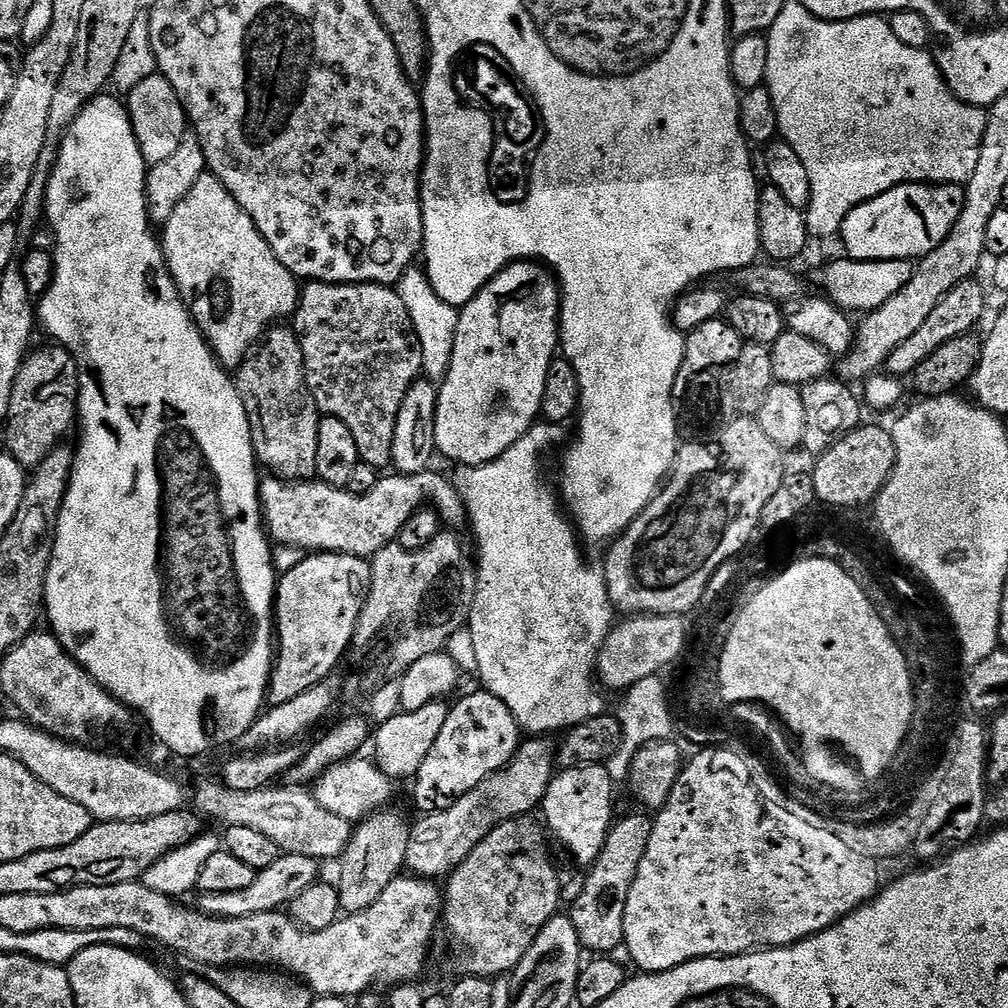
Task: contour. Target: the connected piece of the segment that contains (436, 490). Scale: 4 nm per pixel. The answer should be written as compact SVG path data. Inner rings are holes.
M433 470L414 472L411 474L391 474L385 480L380 480L369 492L352 492L343 488L335 488L321 482L319 479L285 482L280 478L261 479L260 506L262 520L266 531L277 545L289 544L292 548L305 548L308 554L318 552L341 552L347 556L362 556L371 558L378 550L393 543L399 537L402 526L412 519L412 513L419 512L425 506L431 506L441 521L448 526L465 523L466 509L464 500L456 493L455 483L444 476L439 476Z

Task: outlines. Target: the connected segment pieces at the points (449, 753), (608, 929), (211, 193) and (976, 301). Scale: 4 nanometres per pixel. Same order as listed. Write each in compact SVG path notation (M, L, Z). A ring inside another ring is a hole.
M487 690L472 692L464 696L455 705L449 707L446 726L442 726L434 746L430 746L430 754L426 754L426 762L418 770L414 778L416 784L416 804L424 810L443 810L452 801L465 796L474 786L478 786L490 774L499 772L500 769L508 767L508 763L514 758L514 754L522 743L522 729L515 720L514 714L507 708L506 702L500 701L495 694Z
M624 816L613 823L612 829L608 832L606 842L598 854L598 858L587 869L588 876L584 880L582 894L570 905L570 915L574 922L574 930L578 930L581 949L592 951L592 954L612 954L624 942L624 915L626 914L626 898L628 891L632 889L632 883L638 872L640 859L650 842L652 833L653 817L649 816Z
M205 174L198 178L198 182L194 182L194 190L190 190L190 194L178 202L174 214L164 221L162 231L168 272L188 305L192 319L203 331L209 348L225 369L239 369L254 346L265 339L269 328L287 321L284 320L287 316L297 315L302 291L297 277L282 266L264 235L256 229L256 223L248 217L246 210L242 210L242 206L238 206L217 176Z
M976 278L960 281L954 286L954 290L950 290L950 294L942 298L942 302L938 302L938 306L934 306L930 318L926 318L926 322L910 338L906 338L906 342L902 342L902 346L898 346L894 354L890 354L886 365L887 375L911 377L916 368L922 366L922 362L926 362L926 358L930 358L934 350L938 350L938 346L946 346L950 338L958 338L973 331L972 327L984 316L984 288L978 281Z

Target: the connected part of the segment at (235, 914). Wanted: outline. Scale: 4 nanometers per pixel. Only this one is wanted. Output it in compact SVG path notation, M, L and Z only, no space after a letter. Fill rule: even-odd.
M282 854L270 866L259 869L254 878L254 883L246 886L246 890L234 890L230 894L203 893L199 898L199 911L207 916L218 918L246 918L246 914L266 914L283 909L291 905L298 894L310 890L320 879L321 861L314 857L291 856Z

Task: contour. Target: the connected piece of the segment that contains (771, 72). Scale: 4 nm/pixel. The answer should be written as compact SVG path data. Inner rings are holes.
M873 14L871 16L856 16L852 20L822 20L818 16L809 15L808 21L804 20L788 20L789 18L781 18L772 25L770 31L767 33L766 39L768 42L768 75L766 77L766 87L768 93L772 95L772 101L776 107L776 117L780 123L778 132L782 140L797 152L798 158L802 160L802 165L806 168L806 173L810 178L810 196L806 209L806 219L809 233L813 237L816 236L833 236L835 237L840 231L842 222L846 218L846 214L850 214L850 210L854 210L862 202L878 198L878 194L886 194L886 190L898 187L899 184L959 184L963 185L972 176L974 166L978 162L978 154L980 153L980 143L984 137L984 131L988 125L988 112L985 109L978 108L974 104L966 104L964 101L959 100L951 90L949 81L940 74L940 65L934 59L931 51L922 48L911 48L902 42L898 42L898 38L892 32L891 23L883 15Z

